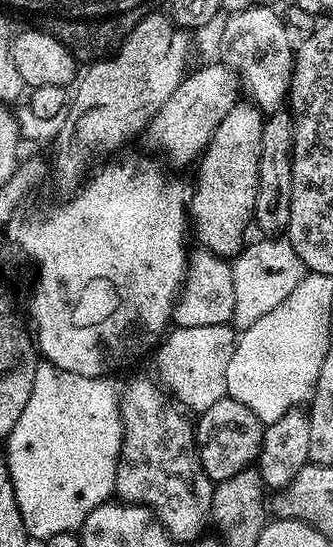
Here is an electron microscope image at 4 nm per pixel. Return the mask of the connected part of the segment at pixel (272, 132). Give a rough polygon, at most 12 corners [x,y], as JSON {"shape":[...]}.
{"shape":[[287,111],[261,131],[254,228],[286,234],[293,203]]}

